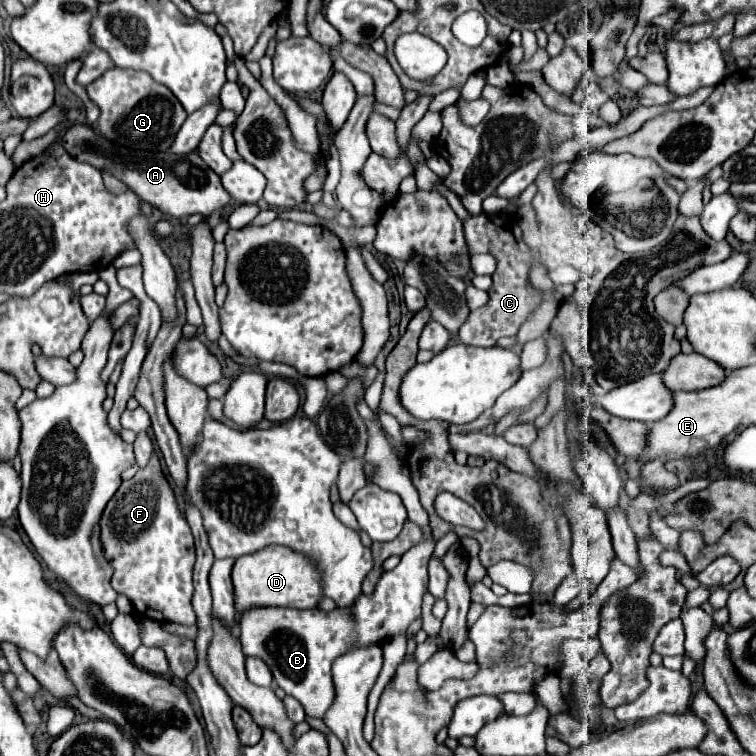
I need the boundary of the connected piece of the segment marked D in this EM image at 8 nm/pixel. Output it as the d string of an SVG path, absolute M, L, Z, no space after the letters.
M265 546L259 552L239 556L231 578L235 588L235 620L241 620L241 614L251 608L315 608L323 596L319 568L287 546Z

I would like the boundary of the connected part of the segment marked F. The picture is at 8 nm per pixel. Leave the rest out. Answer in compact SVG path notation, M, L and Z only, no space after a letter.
M155 452L147 462L147 466L141 468L131 480L125 480L115 492L115 496L109 500L101 518L101 542L103 542L105 558L115 568L111 580L113 588L117 592L123 592L141 616L147 616L157 622L177 622L187 626L195 624L195 612L191 608L191 596L193 596L191 574L195 564L195 546L191 540L189 524L179 512L177 498L161 470Z

